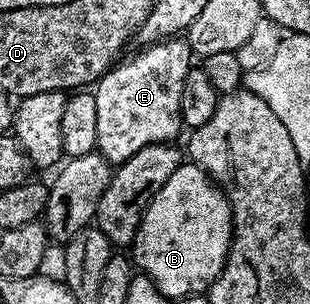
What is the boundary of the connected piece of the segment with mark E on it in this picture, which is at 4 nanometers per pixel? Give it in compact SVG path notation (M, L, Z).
M168 39L156 41L138 50L136 57L128 61L120 60L111 65L107 72L93 85L93 92L97 99L97 152L112 163L128 161L141 147L161 145L176 140L179 129L184 128L181 115L181 87L185 83L185 75L193 67L191 46L183 39Z

